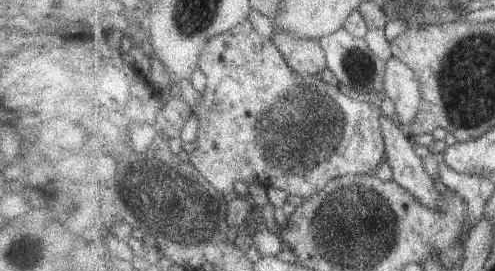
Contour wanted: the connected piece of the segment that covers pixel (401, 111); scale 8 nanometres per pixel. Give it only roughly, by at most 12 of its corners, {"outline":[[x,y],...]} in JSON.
{"outline":[[395,57],[386,62],[385,97],[401,125],[412,127],[421,109],[413,69]]}

